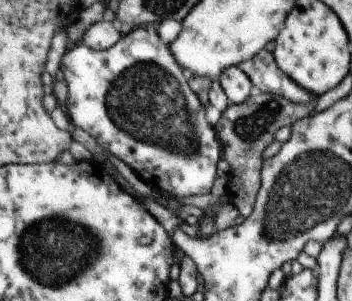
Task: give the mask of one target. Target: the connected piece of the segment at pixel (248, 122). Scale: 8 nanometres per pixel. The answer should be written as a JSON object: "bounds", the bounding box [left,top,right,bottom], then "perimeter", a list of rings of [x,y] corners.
{"bounds":[215,90,317,218],"perimeter":[[[256,90],[245,103],[230,104],[215,125],[219,139],[223,141],[225,160],[230,165],[228,194],[232,203],[239,207],[244,218],[250,218],[255,211],[255,204],[262,189],[262,169],[265,152],[273,142],[279,129],[292,126],[305,119],[317,107],[317,99],[311,103],[295,103],[281,95],[263,93]]]}

